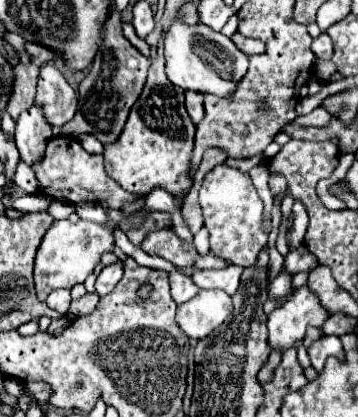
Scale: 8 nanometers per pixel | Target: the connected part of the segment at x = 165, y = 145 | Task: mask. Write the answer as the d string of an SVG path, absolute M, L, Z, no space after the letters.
M165 32L157 44L157 58L151 62L149 76L143 88L143 94L135 102L135 108L131 110L131 116L125 124L123 134L119 136L119 144L107 144L105 146L105 170L107 174L121 184L131 194L147 196L153 188L165 188L173 198L181 198L191 188L191 158L193 158L193 142L195 142L195 124L191 122L187 110L185 110L185 92L181 88L175 88L167 76L165 76L165 58L163 58L163 38Z

